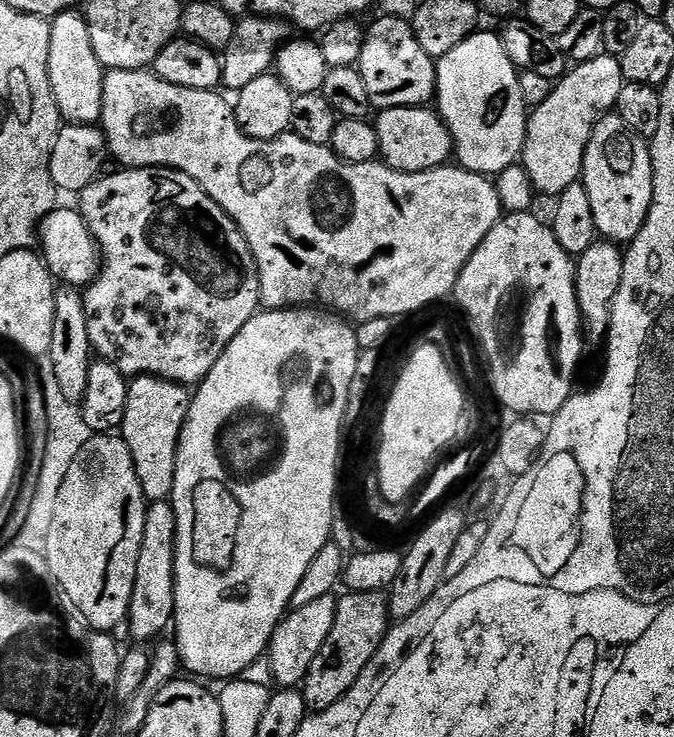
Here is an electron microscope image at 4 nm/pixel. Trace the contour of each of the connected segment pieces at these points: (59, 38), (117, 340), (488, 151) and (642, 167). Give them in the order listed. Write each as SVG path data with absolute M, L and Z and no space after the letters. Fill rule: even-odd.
M79 11L59 12L50 20L50 58L48 59L50 90L60 111L61 121L70 124L101 123L102 90L106 69L90 42L87 15ZM80 15L80 16L79 16Z
M125 167L120 171L124 172L116 172L113 176L101 175L78 194L80 217L86 222L92 237L96 239L96 247L102 257L100 273L82 292L86 310L86 330L90 330L93 353L99 359L116 366L123 376L129 378L157 376L185 386L199 385L200 381L206 378L206 374L214 370L214 362L222 358L226 346L230 346L238 330L242 330L242 326L246 326L246 322L250 322L250 318L256 315L261 307L260 279L254 262L254 254L246 238L238 230L238 226L222 210L222 206L218 206L218 202L214 202L214 198L210 198L210 194L206 194L198 182L194 182L194 178L176 172L172 168Z
M484 31L473 32L470 38L466 38L466 42L458 42L458 46L450 50L450 54L436 60L434 104L452 135L455 163L467 172L477 172L480 176L494 178L499 172L506 170L506 166L521 159L530 112L524 107L520 72L514 66L514 62L510 62L506 46L495 31Z
M615 114L601 116L600 121L594 126L594 134L590 138L590 142L586 146L586 154L584 155L584 170L582 173L582 183L586 194L590 194L590 206L594 209L594 226L597 233L603 239L613 241L621 246L631 244L632 240L640 231L646 222L646 218L650 214L650 206L652 205L652 195L654 194L654 182L652 181L652 150L649 141L643 139L638 134L634 134L630 130L630 126L626 126L626 122L622 122L622 118Z

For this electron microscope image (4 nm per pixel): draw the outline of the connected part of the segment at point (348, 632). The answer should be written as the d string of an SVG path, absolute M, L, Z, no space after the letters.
M348 592L336 601L336 617L330 638L318 650L318 658L310 662L302 691L304 701L312 712L321 712L338 702L358 682L362 670L378 654L378 646L386 638L390 627L389 597L384 592Z

